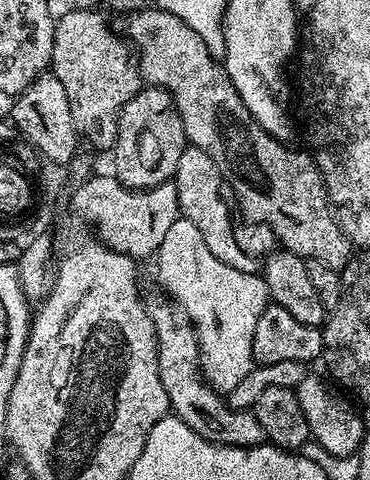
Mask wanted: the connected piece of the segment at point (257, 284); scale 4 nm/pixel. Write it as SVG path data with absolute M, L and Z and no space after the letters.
M191 220L172 222L156 253L158 280L171 301L176 302L198 335L198 363L203 380L216 392L229 394L256 367L252 334L260 314L271 303L265 279L258 272L241 272L220 262L204 242L204 234Z

